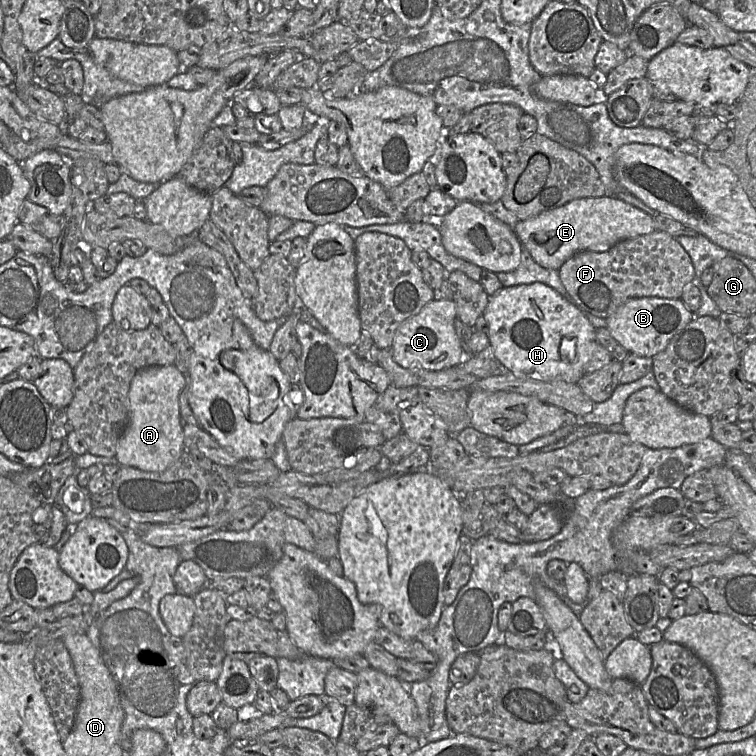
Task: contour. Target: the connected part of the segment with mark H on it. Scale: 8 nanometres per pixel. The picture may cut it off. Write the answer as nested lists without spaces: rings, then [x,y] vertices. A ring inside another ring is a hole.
[[[540,282],[502,287],[490,296],[483,315],[489,327],[490,348],[494,356],[517,376],[577,383],[584,375],[584,366],[592,354],[597,328],[590,323],[584,311],[552,287]],[[536,307],[542,312],[542,318],[538,318]]]

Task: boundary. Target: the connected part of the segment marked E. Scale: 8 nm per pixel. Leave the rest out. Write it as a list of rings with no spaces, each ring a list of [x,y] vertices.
[[[615,196],[581,198],[563,206],[543,212],[533,218],[518,221],[513,229],[522,247],[526,248],[534,261],[543,268],[559,270],[562,264],[573,255],[584,252],[605,252],[620,241],[650,234],[655,229],[654,217]]]

